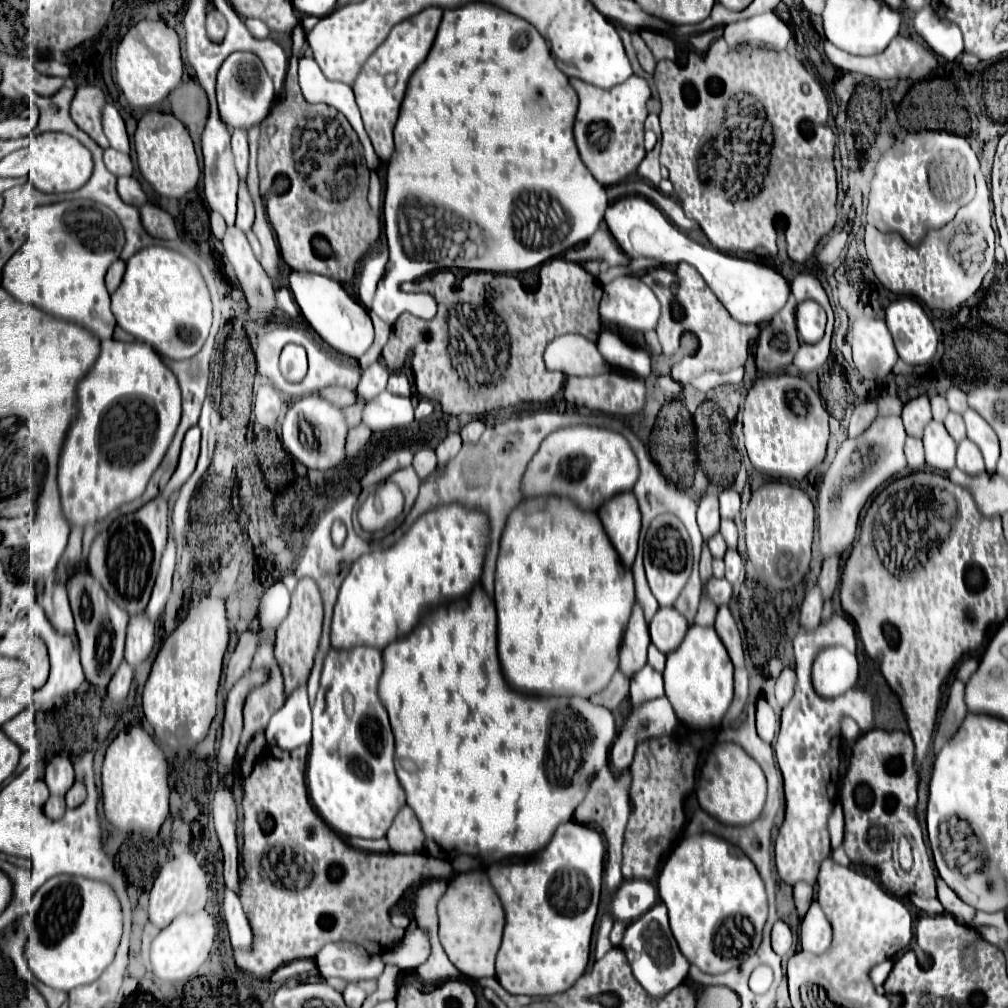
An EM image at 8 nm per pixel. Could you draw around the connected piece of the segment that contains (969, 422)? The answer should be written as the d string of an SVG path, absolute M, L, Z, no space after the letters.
M967 409L963 419L965 419L965 425L967 425L967 437L983 453L983 459L985 459L985 465L987 465L987 473L995 473L995 463L999 459L999 441L995 437L995 431L973 409Z

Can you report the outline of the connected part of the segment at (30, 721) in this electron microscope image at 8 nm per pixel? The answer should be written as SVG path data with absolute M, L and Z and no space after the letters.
M25 709L23 713L19 713L19 717L13 717L11 721L7 721L7 725L1 727L9 739L13 739L23 751L31 751L39 747L37 741L37 727L35 727L35 711L33 709Z

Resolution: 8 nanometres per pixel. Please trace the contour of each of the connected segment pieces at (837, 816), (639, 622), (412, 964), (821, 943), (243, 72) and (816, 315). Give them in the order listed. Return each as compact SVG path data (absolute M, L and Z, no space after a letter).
M837 803L829 821L827 821L827 829L829 829L829 837L831 837L831 849L837 849L843 843L843 811L841 805Z
M635 603L631 621L628 622L625 639L621 645L621 661L619 661L619 671L627 677L633 677L637 671L643 669L647 663L647 647L651 643L647 623L643 619L641 607Z
M413 929L403 937L403 941L393 949L383 953L385 965L395 965L399 971L415 971L431 955L431 943L423 929Z
M817 901L811 903L805 919L801 921L801 947L811 953L825 953L831 945L831 925Z
M231 53L227 61L223 61L219 75L217 75L217 103L219 103L219 113L221 119L231 127L241 127L249 129L251 125L263 121L267 117L271 105L273 105L273 81L267 75L261 59L253 53Z
M803 301L797 307L797 329L805 343L821 341L825 329L825 313L823 307L815 301Z

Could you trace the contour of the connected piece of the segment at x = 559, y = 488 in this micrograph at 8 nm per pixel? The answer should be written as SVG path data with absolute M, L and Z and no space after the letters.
M573 425L551 433L523 475L523 495L559 495L569 497L581 509L597 511L599 505L615 493L631 491L639 477L639 463L629 441L611 429Z

